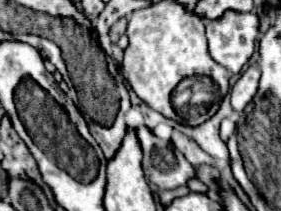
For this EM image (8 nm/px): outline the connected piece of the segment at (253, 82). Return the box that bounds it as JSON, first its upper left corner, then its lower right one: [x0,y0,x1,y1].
[231,65,259,111]

